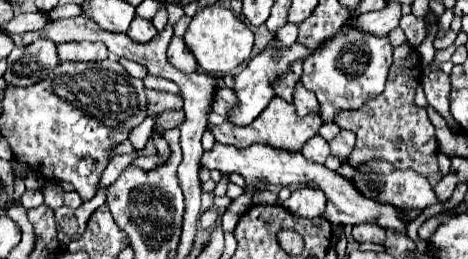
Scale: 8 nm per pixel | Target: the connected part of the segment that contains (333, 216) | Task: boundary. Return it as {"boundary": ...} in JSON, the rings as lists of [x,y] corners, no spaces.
{"boundary":[[[214,143],[212,151],[204,151],[202,155],[202,167],[206,169],[218,169],[222,173],[240,173],[246,179],[248,185],[248,193],[254,193],[254,185],[260,181],[266,181],[270,185],[306,185],[306,187],[316,187],[322,189],[326,193],[328,205],[324,211],[324,217],[332,223],[344,223],[344,225],[358,225],[358,223],[376,223],[384,229],[392,229],[396,233],[404,233],[410,225],[410,221],[402,219],[402,211],[390,203],[374,203],[374,199],[366,199],[354,185],[350,179],[338,175],[336,171],[326,169],[324,165],[312,163],[308,159],[302,157],[302,153],[288,153],[288,151],[280,151],[274,149],[270,145],[250,145],[246,149],[238,149],[238,147],[230,147],[230,145],[222,145],[222,143]]]}

